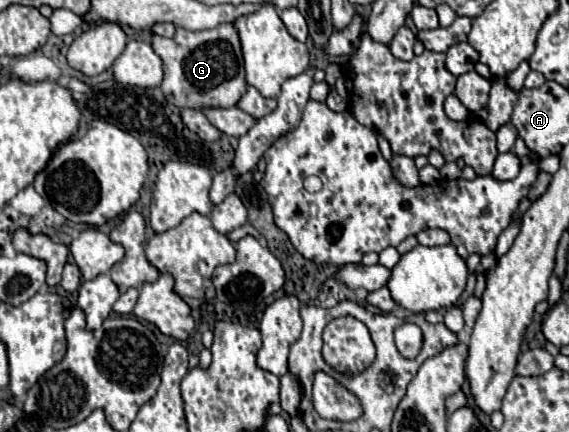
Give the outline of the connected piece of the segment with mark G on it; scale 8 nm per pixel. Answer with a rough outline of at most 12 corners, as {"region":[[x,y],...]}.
{"region":[[231,23],[153,35],[177,107],[235,107],[247,89]]}

